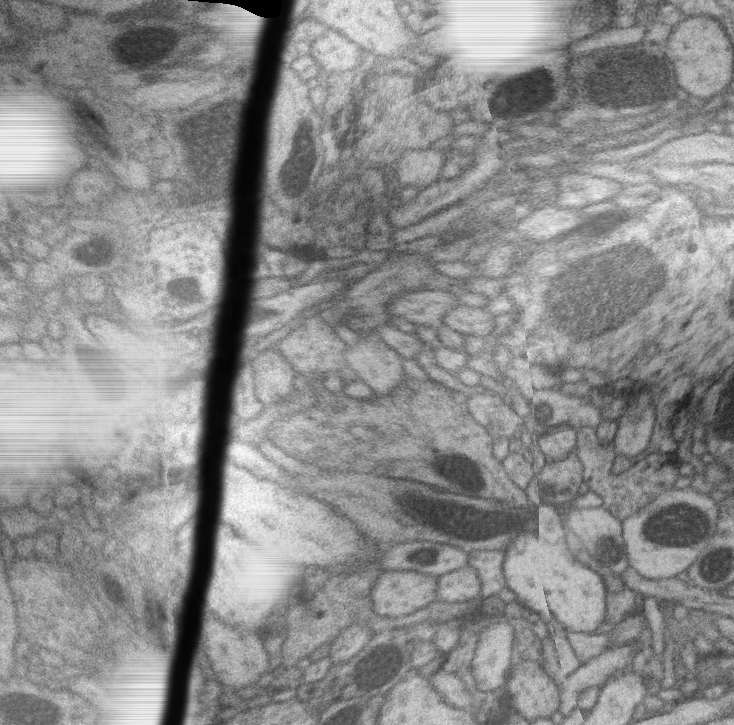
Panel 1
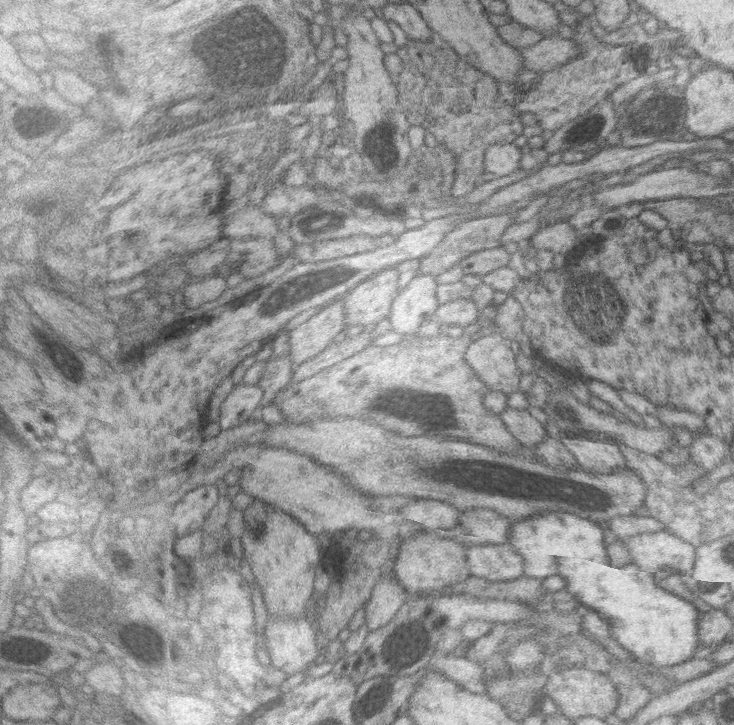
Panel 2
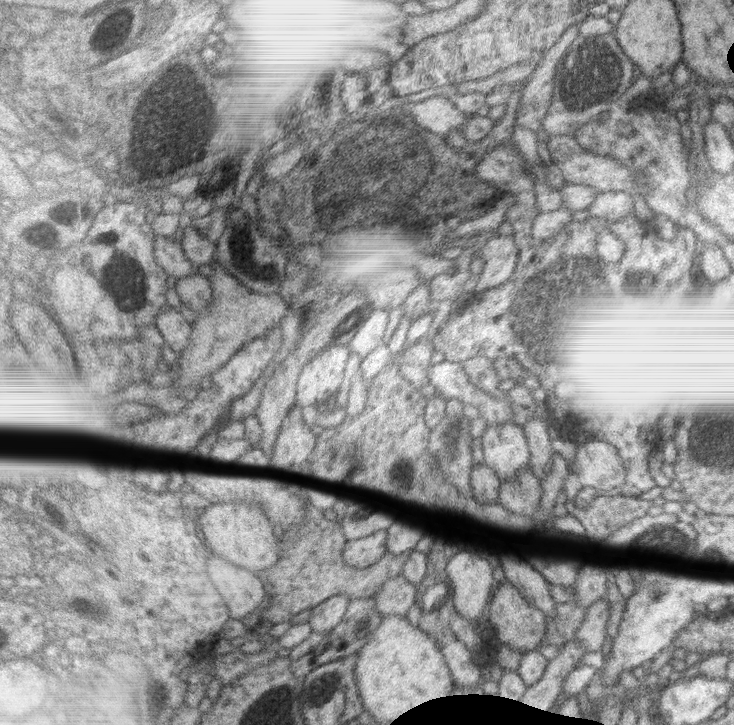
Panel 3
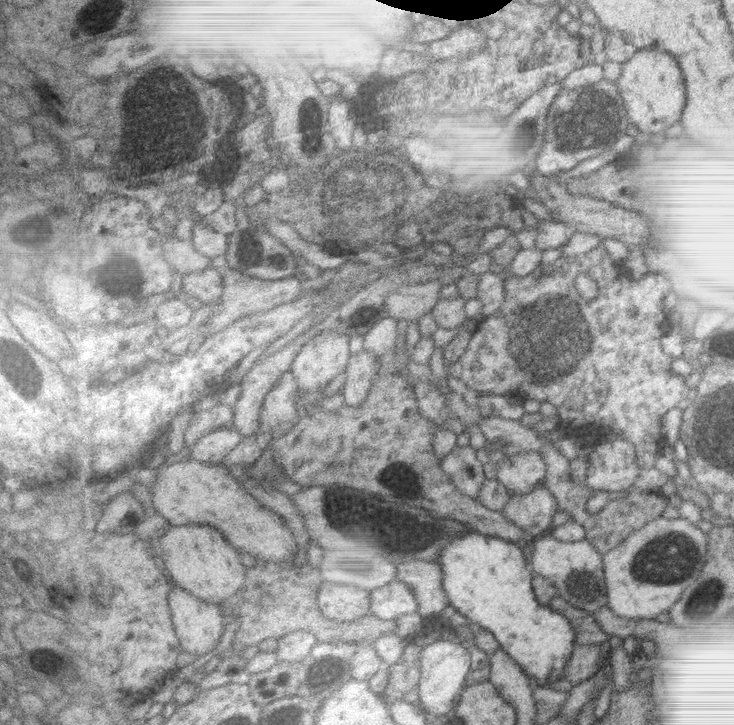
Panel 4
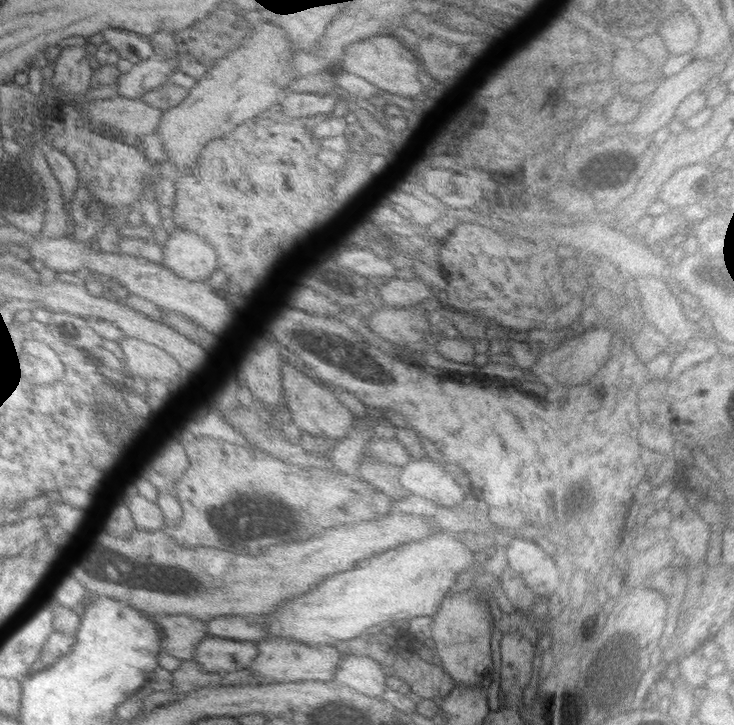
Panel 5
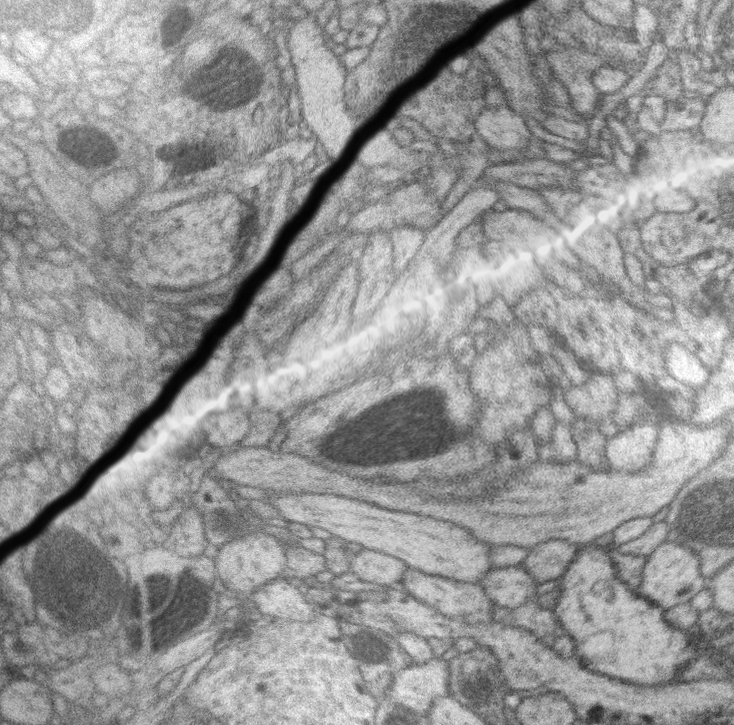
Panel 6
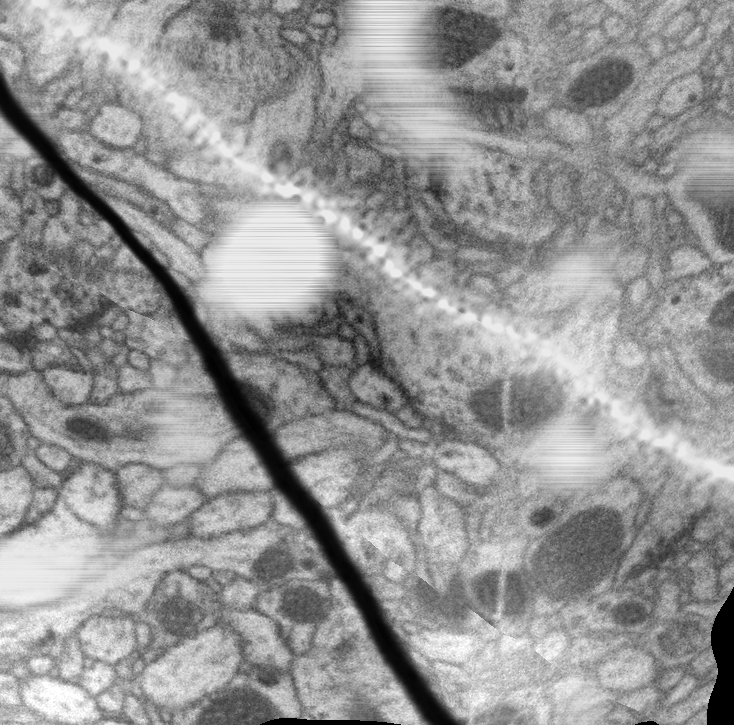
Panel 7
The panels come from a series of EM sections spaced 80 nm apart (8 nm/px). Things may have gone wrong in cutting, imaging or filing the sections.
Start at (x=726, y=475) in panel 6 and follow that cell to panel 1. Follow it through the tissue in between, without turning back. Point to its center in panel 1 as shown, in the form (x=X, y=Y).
(x=622, y=495)

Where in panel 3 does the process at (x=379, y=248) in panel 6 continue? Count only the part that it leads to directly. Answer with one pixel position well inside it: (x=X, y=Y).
(x=320, y=379)

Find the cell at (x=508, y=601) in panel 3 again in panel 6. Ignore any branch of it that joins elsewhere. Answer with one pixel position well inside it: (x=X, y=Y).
(x=546, y=716)

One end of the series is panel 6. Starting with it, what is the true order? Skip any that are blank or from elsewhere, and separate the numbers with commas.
6, 7, 5, 2, 1, 4, 3

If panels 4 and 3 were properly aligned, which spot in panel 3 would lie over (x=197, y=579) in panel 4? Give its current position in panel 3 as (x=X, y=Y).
(x=238, y=558)

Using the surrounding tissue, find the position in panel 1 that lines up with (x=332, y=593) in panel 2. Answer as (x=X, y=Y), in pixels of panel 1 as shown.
(x=295, y=624)

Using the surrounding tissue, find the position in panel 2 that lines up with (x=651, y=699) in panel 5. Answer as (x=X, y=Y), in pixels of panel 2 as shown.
(x=33, y=621)

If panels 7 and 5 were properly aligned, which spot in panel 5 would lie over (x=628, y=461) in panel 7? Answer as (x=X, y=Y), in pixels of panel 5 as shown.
(x=651, y=576)

